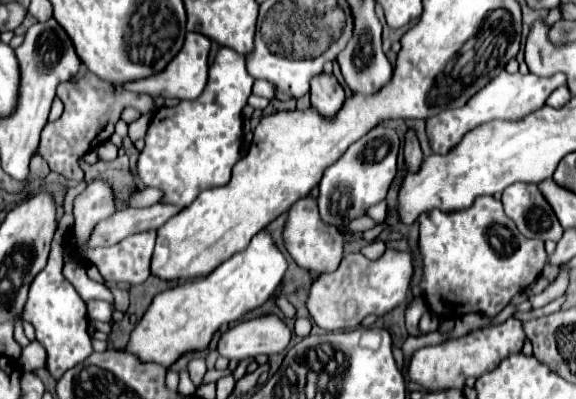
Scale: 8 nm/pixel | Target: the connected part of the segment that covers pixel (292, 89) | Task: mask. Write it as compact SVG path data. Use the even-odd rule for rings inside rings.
M255 34L255 47L253 52L249 52L245 56L245 66L247 72L255 78L255 80L267 80L271 82L277 90L275 90L275 98L277 100L291 100L291 98L301 98L309 92L309 80L317 74L323 72L323 64L327 60L335 60L337 54L345 48L345 42L349 40L349 34L341 34L341 38L337 38L337 42L333 42L333 46L329 46L329 50L325 50L325 54L319 54L317 58L277 58L277 54L269 54L269 48L265 46L261 34Z

